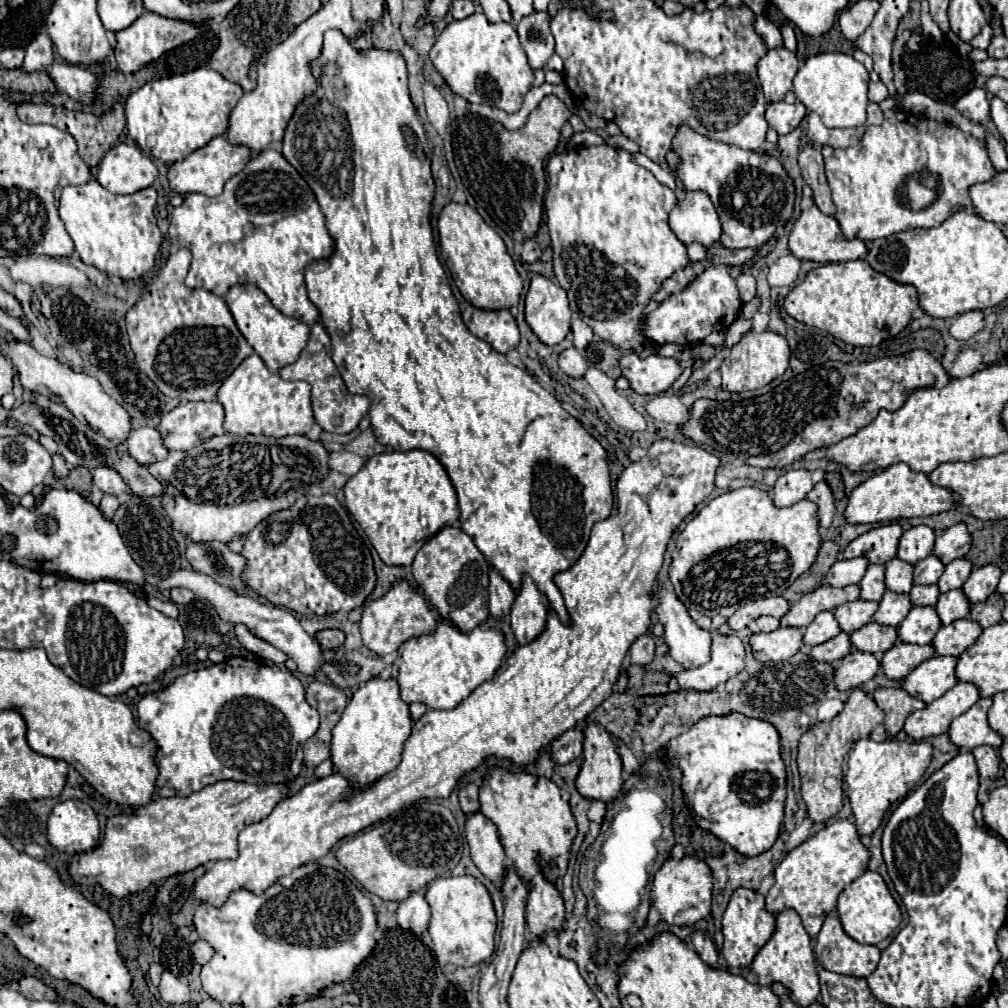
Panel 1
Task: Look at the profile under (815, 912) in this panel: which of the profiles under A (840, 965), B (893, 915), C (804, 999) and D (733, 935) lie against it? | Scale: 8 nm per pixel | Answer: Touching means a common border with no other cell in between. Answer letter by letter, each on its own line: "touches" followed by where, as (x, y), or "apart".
A: touches (822, 924)
B: touches (846, 886)
C: touches (800, 921)
D: touches (766, 908)

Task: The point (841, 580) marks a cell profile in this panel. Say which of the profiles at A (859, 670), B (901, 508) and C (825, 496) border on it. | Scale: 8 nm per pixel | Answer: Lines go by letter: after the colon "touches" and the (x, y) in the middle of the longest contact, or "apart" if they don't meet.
A: apart
B: apart
C: apart

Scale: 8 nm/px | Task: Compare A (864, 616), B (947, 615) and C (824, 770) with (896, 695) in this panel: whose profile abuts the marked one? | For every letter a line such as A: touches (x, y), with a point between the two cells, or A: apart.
A: apart
B: apart
C: touches (878, 707)

